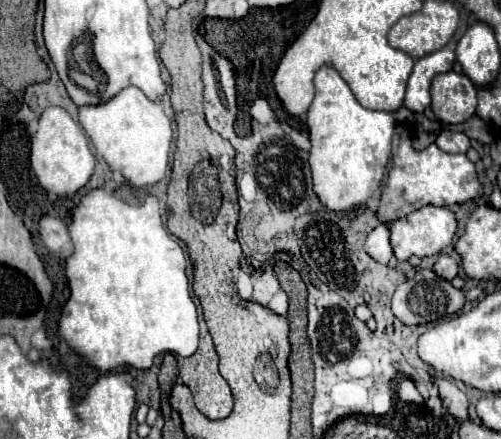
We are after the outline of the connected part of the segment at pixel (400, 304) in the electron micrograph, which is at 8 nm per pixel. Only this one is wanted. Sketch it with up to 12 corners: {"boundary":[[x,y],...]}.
{"boundary":[[419,269],[391,299],[405,325],[437,323],[465,295],[431,269]]}

